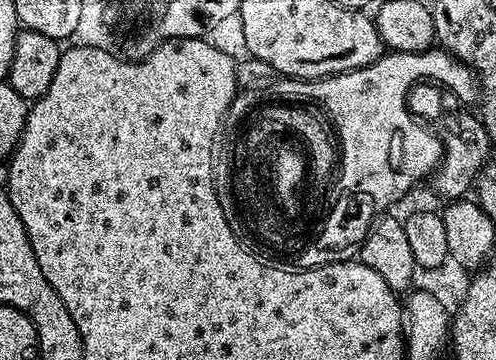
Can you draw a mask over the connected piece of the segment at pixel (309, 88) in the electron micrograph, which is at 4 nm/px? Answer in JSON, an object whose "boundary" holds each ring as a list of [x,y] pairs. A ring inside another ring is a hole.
{"boundary":[[[443,49],[388,51],[378,61],[357,71],[343,71],[341,75],[329,75],[326,79],[300,82],[301,100],[332,111],[350,111],[350,133],[358,133],[356,155],[362,155],[356,157],[356,161],[373,165],[372,169],[366,167],[366,177],[358,187],[360,211],[357,214],[362,221],[387,212],[393,200],[412,187],[421,186],[440,165],[440,136],[435,130],[428,128],[427,131],[420,124],[423,122],[408,110],[408,90],[421,81],[447,87],[465,105],[475,104],[480,98],[476,74]],[[358,149],[362,149],[362,153],[358,153]]]}

